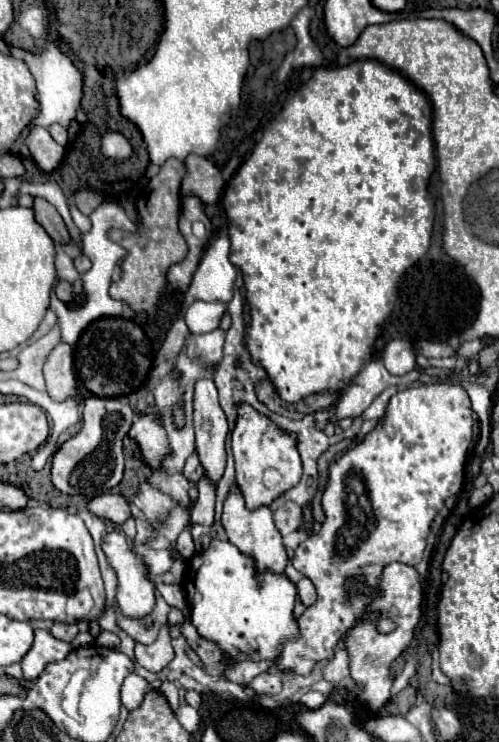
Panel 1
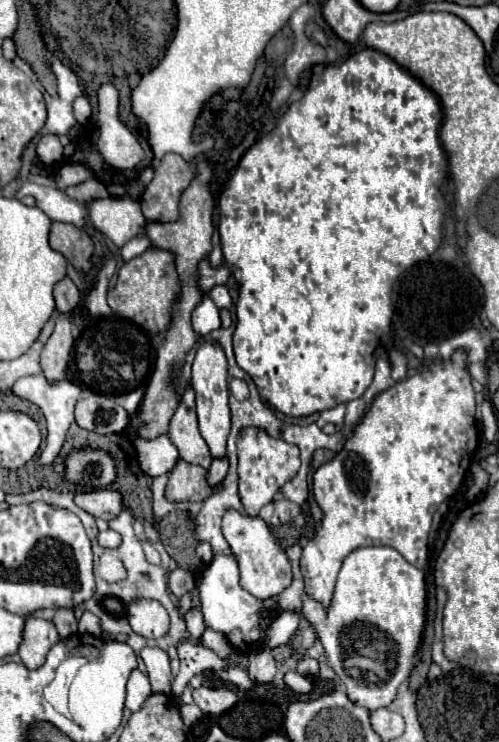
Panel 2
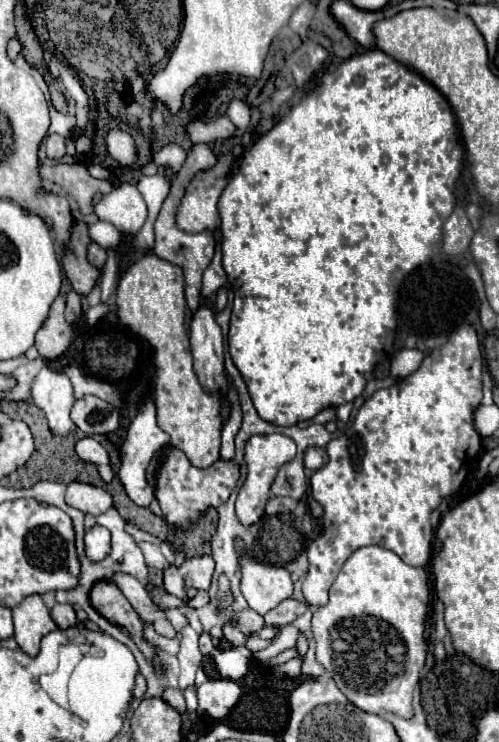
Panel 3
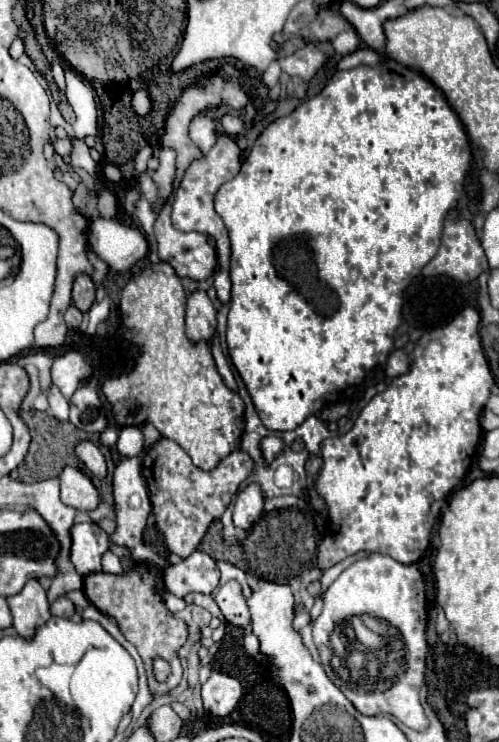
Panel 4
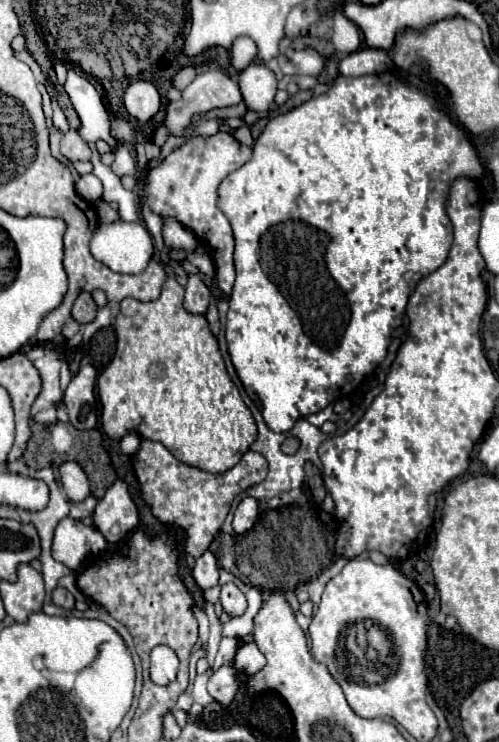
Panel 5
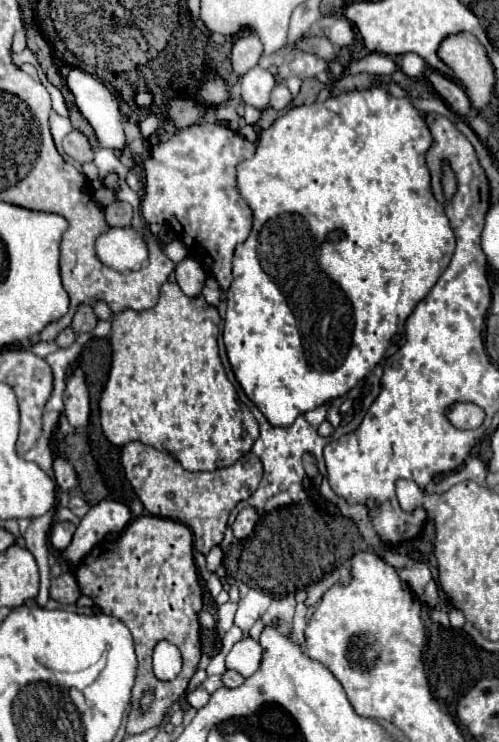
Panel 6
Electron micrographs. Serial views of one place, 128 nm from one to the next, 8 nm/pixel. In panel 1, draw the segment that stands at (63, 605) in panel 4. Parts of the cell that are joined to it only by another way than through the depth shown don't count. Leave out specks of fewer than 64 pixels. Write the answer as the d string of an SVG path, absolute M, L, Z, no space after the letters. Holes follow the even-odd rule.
M54 622L54 626L52 626L52 630L50 630L58 640L62 640L62 642L72 642L74 638L76 638L76 634L78 634L78 626L72 622L72 624L68 624L68 622Z

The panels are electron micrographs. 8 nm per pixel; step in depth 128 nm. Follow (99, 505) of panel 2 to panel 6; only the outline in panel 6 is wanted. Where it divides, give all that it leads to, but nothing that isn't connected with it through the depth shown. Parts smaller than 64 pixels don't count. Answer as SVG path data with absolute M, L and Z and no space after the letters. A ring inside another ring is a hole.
M58 456L58 458L54 460L54 464L52 464L52 470L54 470L54 480L56 480L56 484L58 484L62 490L70 490L70 488L78 486L74 468L68 464L68 460L64 460L64 458Z

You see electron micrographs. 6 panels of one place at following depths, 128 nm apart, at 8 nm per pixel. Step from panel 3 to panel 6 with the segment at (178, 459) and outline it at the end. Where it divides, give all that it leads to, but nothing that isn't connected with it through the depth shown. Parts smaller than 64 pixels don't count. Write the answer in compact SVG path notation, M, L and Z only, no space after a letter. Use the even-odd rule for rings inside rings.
M130 442L122 448L122 466L144 508L154 516L186 524L192 530L196 550L204 556L212 546L222 542L228 516L236 504L248 500L262 480L260 458L252 452L236 460L232 466L214 472L188 472L170 452L162 452L140 442Z

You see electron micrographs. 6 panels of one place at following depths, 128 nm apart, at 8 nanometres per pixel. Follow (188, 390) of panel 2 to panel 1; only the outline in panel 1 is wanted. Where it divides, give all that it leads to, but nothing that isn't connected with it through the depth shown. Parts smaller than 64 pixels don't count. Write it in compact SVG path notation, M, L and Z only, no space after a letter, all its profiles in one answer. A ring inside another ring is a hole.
M194 452L194 454L188 456L188 460L186 460L184 476L186 476L190 482L198 482L202 474L204 474L204 468L202 468L202 464L200 464L200 458L198 458L196 452Z

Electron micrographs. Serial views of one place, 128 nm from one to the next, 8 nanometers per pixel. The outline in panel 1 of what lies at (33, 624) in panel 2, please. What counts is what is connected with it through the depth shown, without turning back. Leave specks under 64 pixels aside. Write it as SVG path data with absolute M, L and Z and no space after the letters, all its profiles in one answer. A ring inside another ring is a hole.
M34 630L34 644L22 658L24 678L36 678L44 666L52 660L64 660L70 652L70 644L56 640L48 630Z

